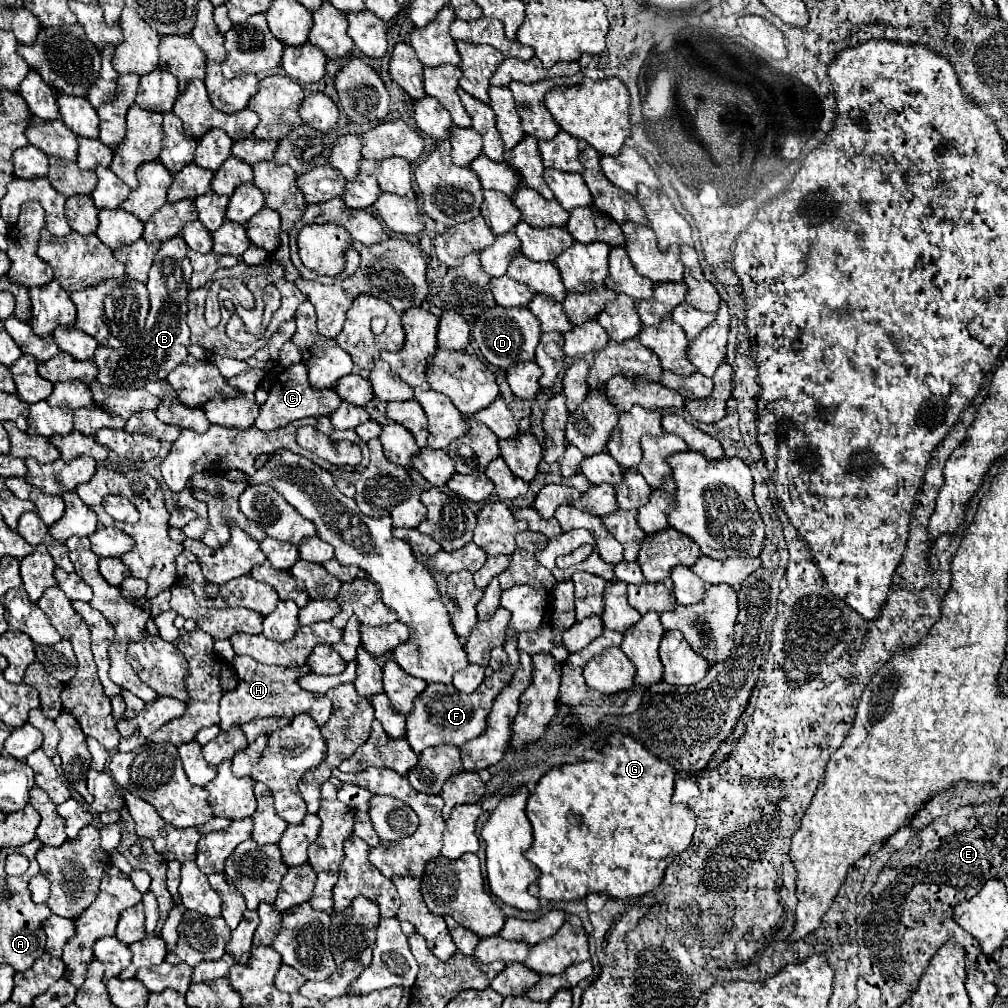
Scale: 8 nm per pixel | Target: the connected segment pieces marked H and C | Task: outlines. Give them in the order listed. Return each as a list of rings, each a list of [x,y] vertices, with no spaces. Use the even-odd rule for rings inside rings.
[[[236,655],[234,657],[234,667],[238,673],[238,687],[236,691],[224,695],[220,699],[220,727],[228,731],[232,725],[244,725],[252,721],[254,717],[296,717],[298,713],[306,711],[312,715],[312,719],[322,727],[332,713],[332,701],[326,695],[316,695],[312,691],[302,689],[296,679],[300,675],[308,675],[310,667],[274,667],[274,665],[262,665],[256,663],[252,657],[246,655]]]
[[[304,363],[298,365],[290,365],[286,367],[274,381],[268,399],[264,405],[260,405],[260,413],[254,421],[254,425],[262,431],[272,431],[278,427],[284,427],[296,419],[304,419],[304,417],[318,417],[318,415],[332,415],[338,407],[340,407],[342,399],[338,397],[338,393],[330,387],[328,391],[316,391],[310,383],[308,383],[308,371],[304,367]]]

